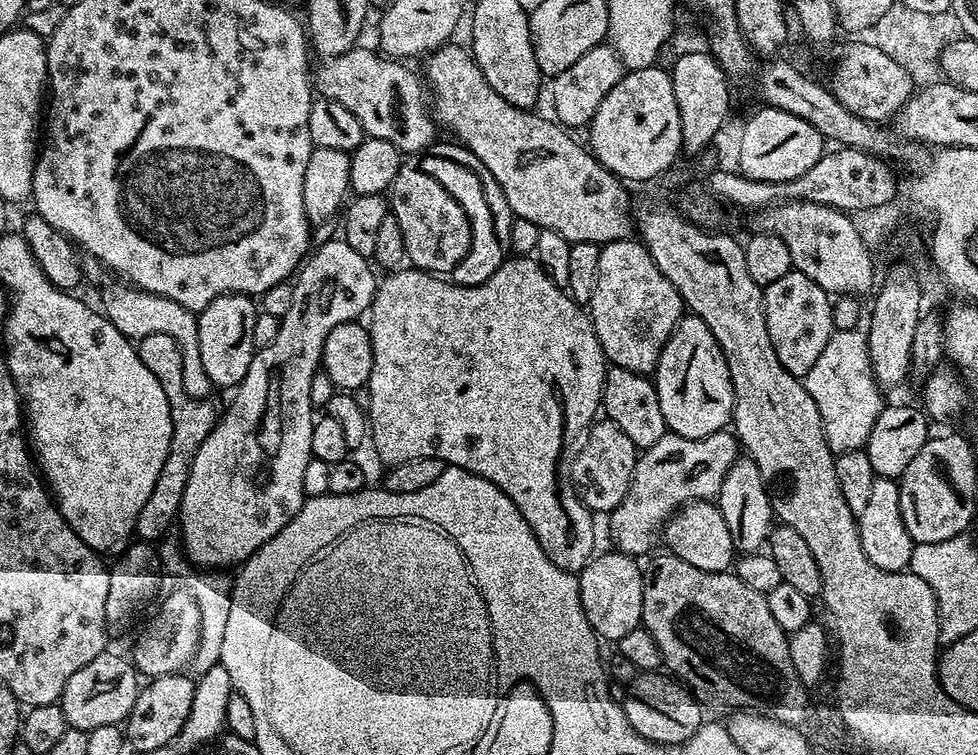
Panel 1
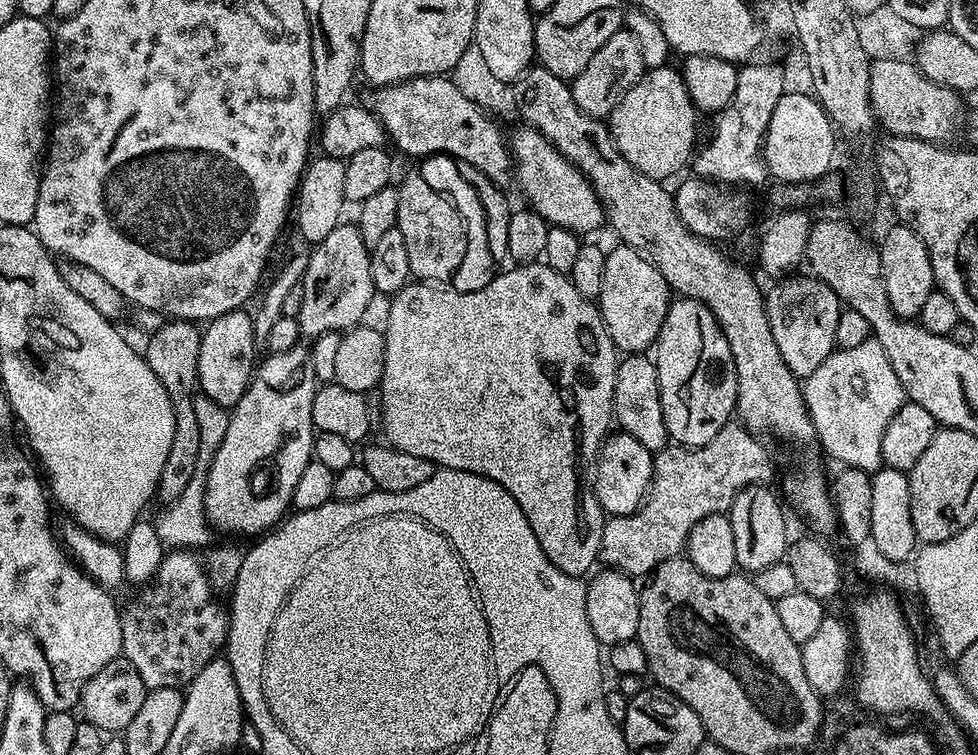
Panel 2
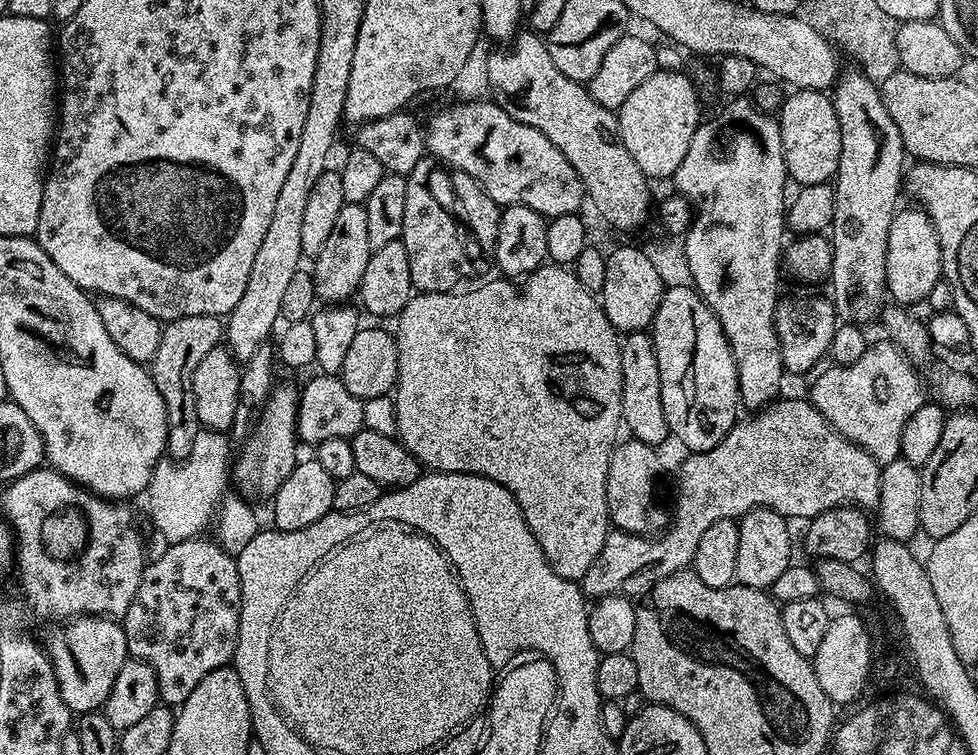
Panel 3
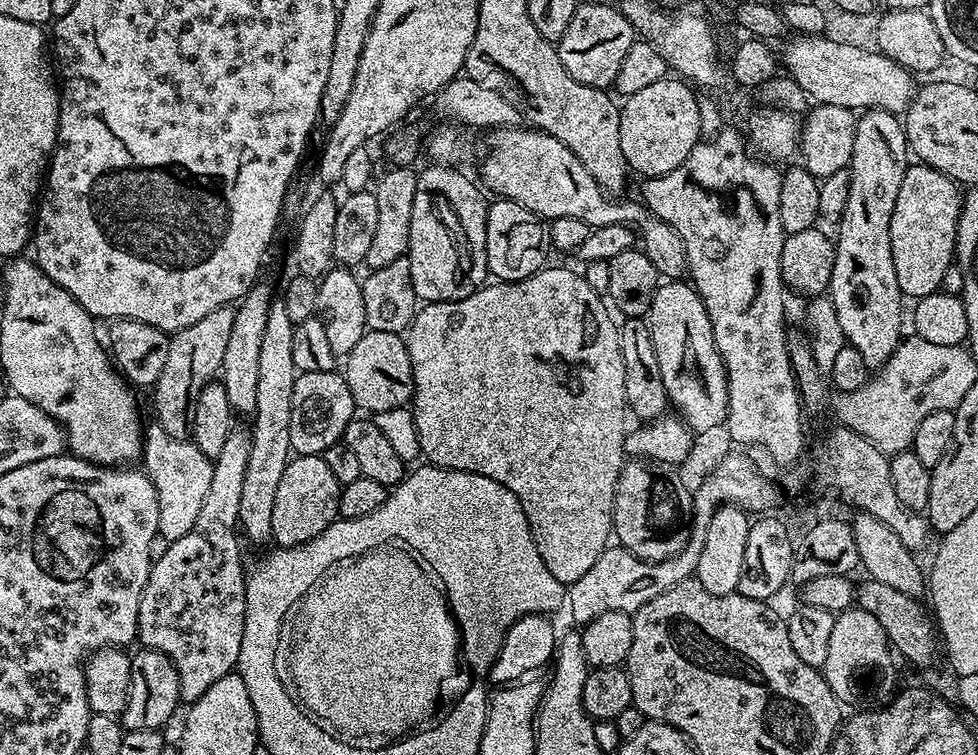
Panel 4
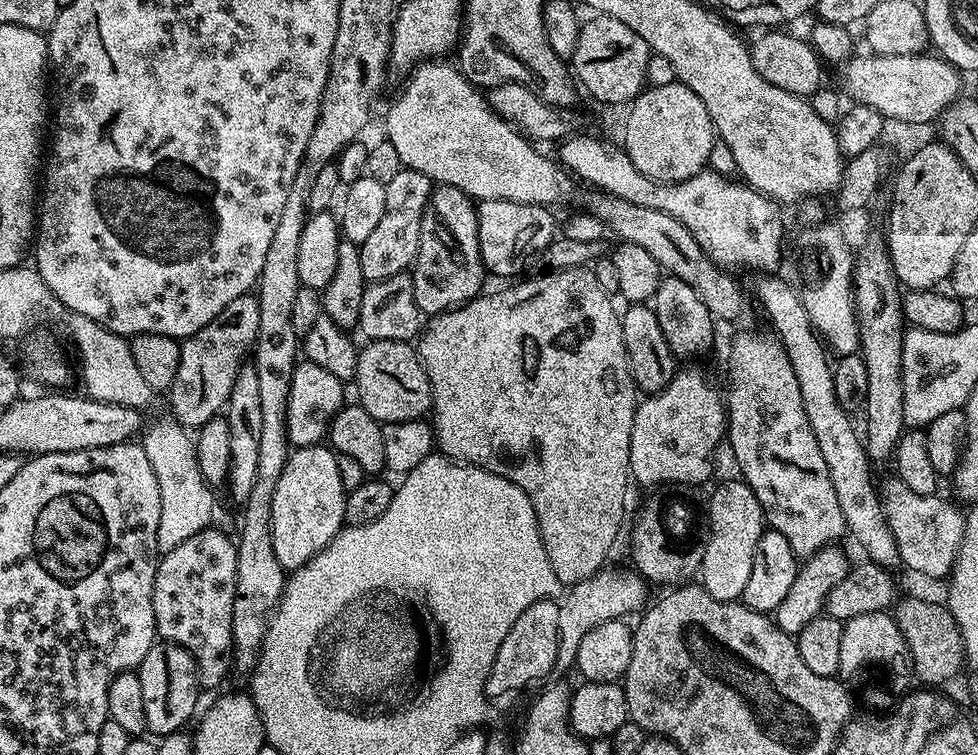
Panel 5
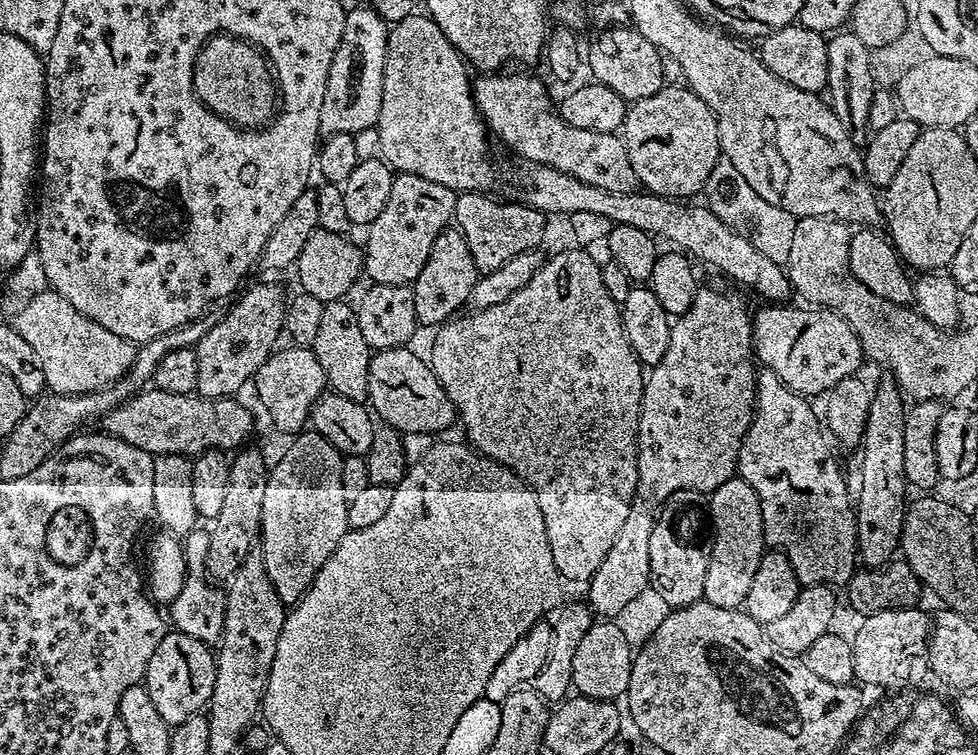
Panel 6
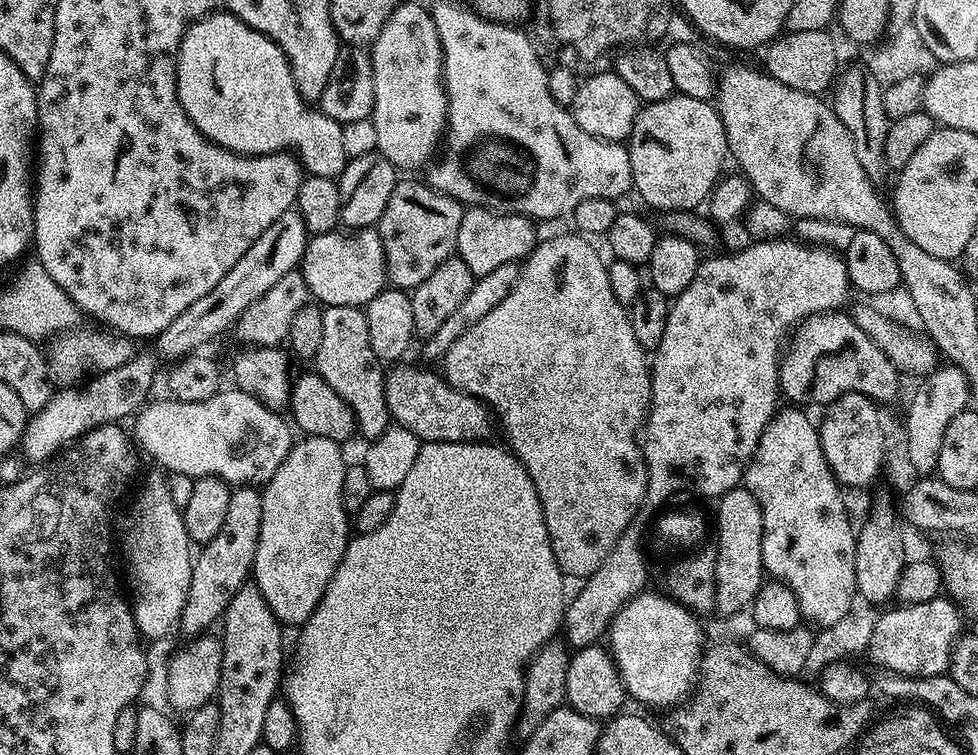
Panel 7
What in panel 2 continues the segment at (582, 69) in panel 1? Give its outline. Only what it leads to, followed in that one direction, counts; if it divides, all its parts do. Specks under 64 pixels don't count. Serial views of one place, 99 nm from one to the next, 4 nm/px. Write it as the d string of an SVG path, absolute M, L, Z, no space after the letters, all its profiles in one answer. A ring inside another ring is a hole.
M631 27L619 28L590 58L586 68L570 81L574 102L578 102L578 110L582 110L582 114L597 118L611 117L614 106L618 106L626 90L630 90L644 77L645 71L644 48L640 45L639 38L633 34Z

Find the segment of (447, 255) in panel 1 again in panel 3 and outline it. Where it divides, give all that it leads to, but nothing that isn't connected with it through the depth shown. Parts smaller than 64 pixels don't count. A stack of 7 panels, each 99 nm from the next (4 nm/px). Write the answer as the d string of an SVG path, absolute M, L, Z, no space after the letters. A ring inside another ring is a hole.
M412 171L406 177L406 203L402 210L402 234L400 241L406 246L406 254L410 258L410 278L416 292L450 292L457 287L460 275L464 272L465 237L460 237L461 225L450 214L449 206L441 204L430 194L427 182Z

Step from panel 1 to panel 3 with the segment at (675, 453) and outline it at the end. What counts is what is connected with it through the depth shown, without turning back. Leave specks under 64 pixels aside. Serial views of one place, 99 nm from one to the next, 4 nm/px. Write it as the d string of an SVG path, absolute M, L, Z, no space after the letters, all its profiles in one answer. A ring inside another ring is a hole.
M777 399L763 410L749 415L752 416L749 420L737 419L726 438L718 442L718 446L705 452L685 455L684 465L680 468L680 489L676 492L676 516L674 512L668 527L655 538L635 536L632 532L619 530L609 531L598 558L594 558L594 566L590 566L584 575L582 587L585 597L599 598L617 594L629 598L643 596L662 578L683 572L691 565L696 557L698 542L702 542L702 534L706 534L714 522L736 520L746 515L751 508L769 508L780 516L801 522L847 504L861 510L879 508L880 463L857 444L851 444L841 432L836 432L834 426L828 424L824 415L812 405L811 399L784 399Z

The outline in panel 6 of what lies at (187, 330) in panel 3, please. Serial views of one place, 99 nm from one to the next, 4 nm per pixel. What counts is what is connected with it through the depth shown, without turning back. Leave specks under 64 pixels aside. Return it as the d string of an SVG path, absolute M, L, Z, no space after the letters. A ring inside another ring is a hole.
M256 284L247 288L239 293L240 301L217 324L209 323L204 337L194 345L198 368L194 392L200 398L223 400L235 397L236 391L267 364L268 357L274 352L276 338L282 334L286 296L280 293L279 286Z

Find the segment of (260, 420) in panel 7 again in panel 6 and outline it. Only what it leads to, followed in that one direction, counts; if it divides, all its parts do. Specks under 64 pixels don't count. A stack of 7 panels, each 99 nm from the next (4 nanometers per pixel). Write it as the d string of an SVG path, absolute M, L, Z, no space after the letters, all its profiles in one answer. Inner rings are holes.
M152 386L147 390L140 390L129 395L127 399L107 413L102 420L104 423L103 431L107 435L117 436L122 442L126 442L130 446L138 446L142 450L152 453L153 457L156 458L166 455L195 458L200 453L209 450L229 450L228 448L236 450L245 443L243 440L252 428L251 414L238 401L239 399L236 398L205 400L194 394L170 394Z

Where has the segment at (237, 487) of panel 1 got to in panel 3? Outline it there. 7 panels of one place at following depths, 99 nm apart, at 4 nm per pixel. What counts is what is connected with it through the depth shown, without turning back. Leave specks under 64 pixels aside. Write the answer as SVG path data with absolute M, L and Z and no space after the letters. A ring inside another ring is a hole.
M344 204L338 210L338 218L326 237L326 246L314 258L316 268L311 269L316 282L316 294L321 301L336 306L357 295L362 274L366 274L366 262L370 262L374 249L370 246L370 233L366 230L366 210L363 204ZM273 387L268 399L265 400L263 408L259 409L258 419L243 445L240 457L234 460L234 484L240 487L239 495L255 502L259 496L271 498L275 496L278 486L286 482L286 478L294 470L298 463L296 456L296 415L300 397L297 389Z

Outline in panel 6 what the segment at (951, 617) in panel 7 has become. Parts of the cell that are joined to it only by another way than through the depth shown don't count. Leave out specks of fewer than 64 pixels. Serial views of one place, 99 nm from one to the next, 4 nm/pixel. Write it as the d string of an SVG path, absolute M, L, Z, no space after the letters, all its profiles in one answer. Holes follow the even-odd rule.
M923 607L895 608L882 610L863 617L861 629L853 638L854 677L861 685L873 684L876 688L892 688L888 690L908 690L919 682L923 676L929 675L928 670L928 633L930 616L923 612Z

